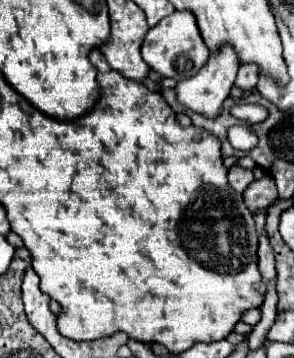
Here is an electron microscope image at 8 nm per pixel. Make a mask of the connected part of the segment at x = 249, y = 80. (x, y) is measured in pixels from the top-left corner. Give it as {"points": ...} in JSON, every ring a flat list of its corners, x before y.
{"points":[[241,65,239,67,239,73,237,73,237,81,235,85,241,89,241,91,249,91,257,85,257,79,259,79,259,73,255,71,255,67,251,65]]}

